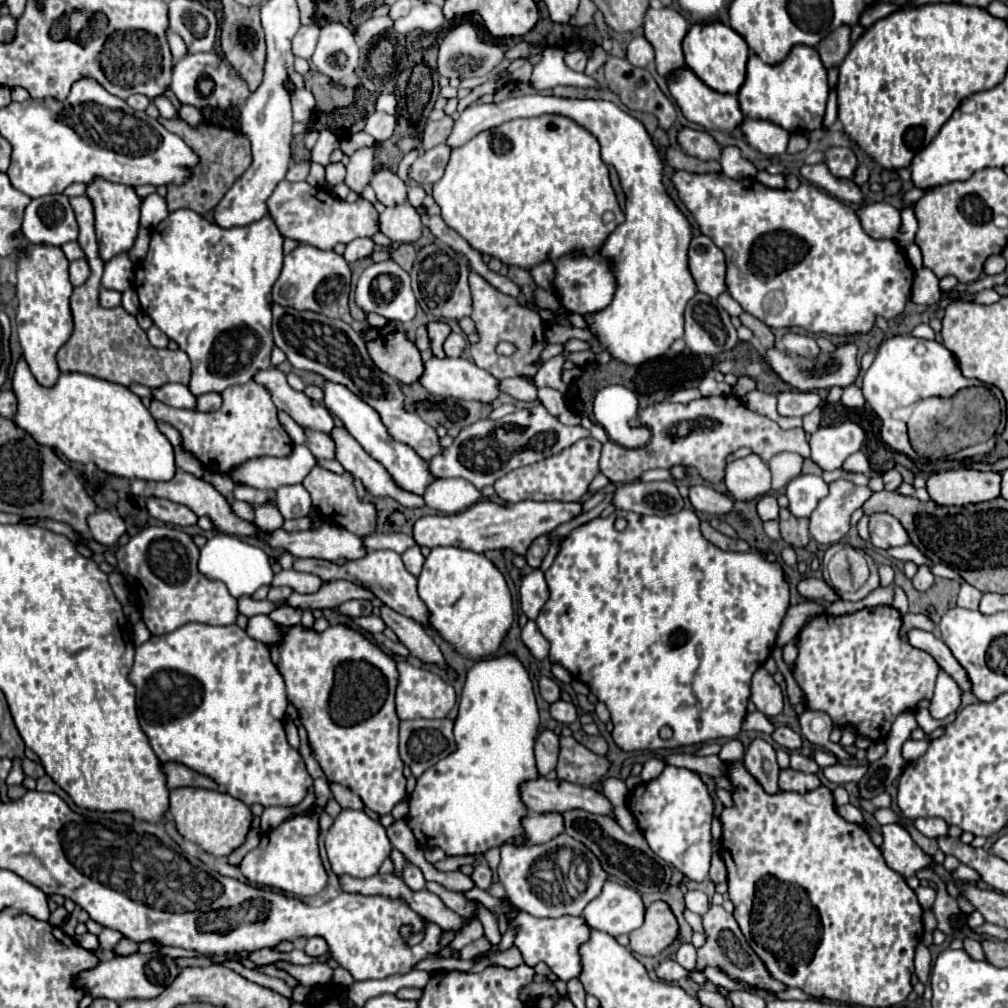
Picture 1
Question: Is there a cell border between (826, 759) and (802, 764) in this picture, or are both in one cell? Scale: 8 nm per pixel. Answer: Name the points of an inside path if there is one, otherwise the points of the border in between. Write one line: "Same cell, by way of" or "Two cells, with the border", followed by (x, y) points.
Two cells, with the border (809, 757), (811, 759), (814, 759), (814, 762), (816, 762), (816, 764), (818, 764), (818, 766), (821, 767), (821, 769)

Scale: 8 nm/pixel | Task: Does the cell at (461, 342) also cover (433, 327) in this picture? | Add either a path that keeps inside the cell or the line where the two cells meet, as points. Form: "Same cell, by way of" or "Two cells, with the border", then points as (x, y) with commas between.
Two cells, with the border (446, 357), (443, 345), (446, 341), (446, 338), (448, 338), (448, 336), (453, 331)

